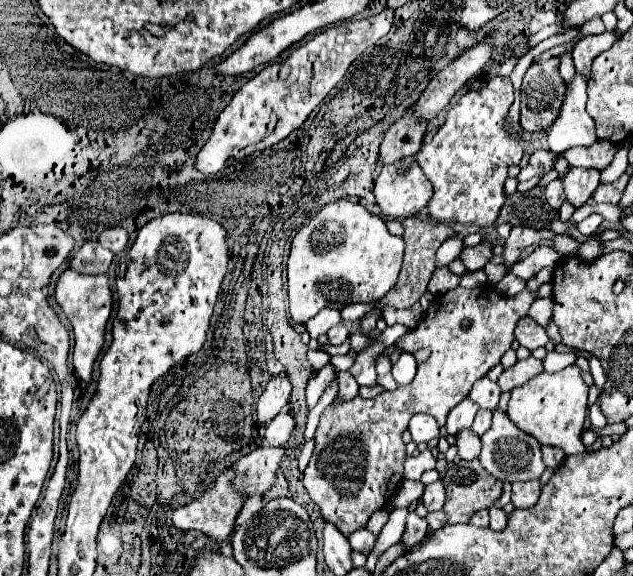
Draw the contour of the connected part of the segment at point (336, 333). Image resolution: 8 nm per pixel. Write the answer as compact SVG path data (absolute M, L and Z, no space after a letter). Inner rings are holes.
M342 324L332 326L332 328L328 330L328 340L330 340L330 344L334 344L334 346L340 346L346 338L348 338L348 328L342 326Z

